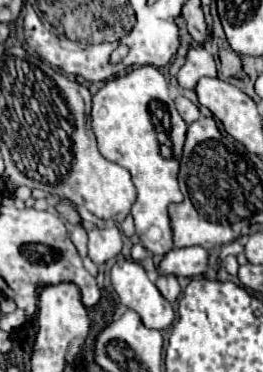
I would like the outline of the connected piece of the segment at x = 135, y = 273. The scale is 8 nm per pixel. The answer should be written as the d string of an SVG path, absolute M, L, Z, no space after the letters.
M121 259L111 267L111 285L123 305L137 311L141 321L151 329L167 329L173 323L171 303L159 293L155 283L147 277L143 265L133 259Z

